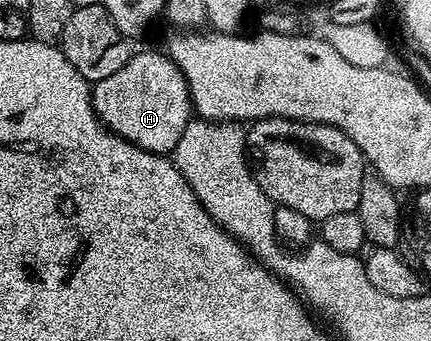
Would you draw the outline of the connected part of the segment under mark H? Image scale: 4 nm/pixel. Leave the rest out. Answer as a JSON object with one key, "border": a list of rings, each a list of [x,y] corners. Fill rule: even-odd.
{"border":[[[135,51],[131,55],[128,62],[124,62],[124,66],[120,66],[120,70],[116,70],[116,74],[108,74],[108,78],[93,81],[90,89],[90,101],[94,107],[94,112],[98,116],[99,122],[110,132],[115,132],[120,138],[124,138],[128,142],[132,142],[136,146],[140,146],[146,152],[157,152],[159,154],[173,153],[176,142],[180,142],[180,134],[184,134],[184,130],[192,123],[192,105],[190,102],[190,88],[186,84],[184,74],[178,69],[178,64],[172,62],[169,55],[165,51],[159,52],[138,52]]]}

